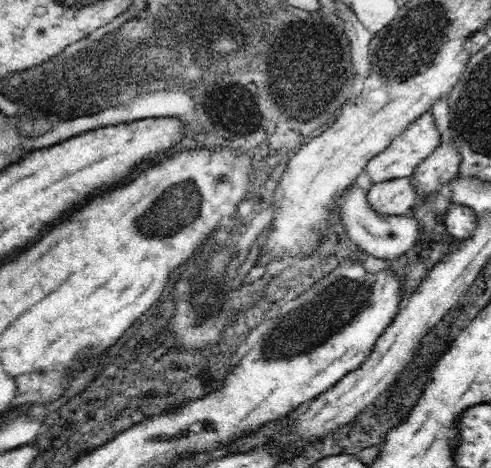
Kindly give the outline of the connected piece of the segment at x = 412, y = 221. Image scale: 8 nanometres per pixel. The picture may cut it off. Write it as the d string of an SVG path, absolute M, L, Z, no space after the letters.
M354 182L337 204L338 219L343 221L345 230L352 241L364 252L376 258L392 260L406 254L420 237L420 223L415 217L401 215L381 215L370 209L367 192L360 189Z

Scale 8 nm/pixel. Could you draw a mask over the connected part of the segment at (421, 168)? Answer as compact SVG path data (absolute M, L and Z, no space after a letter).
M446 98L442 99L440 104L434 103L429 110L434 117L436 128L440 131L440 144L415 168L412 174L415 187L424 194L445 191L448 182L459 176L461 156L449 131L448 100Z

